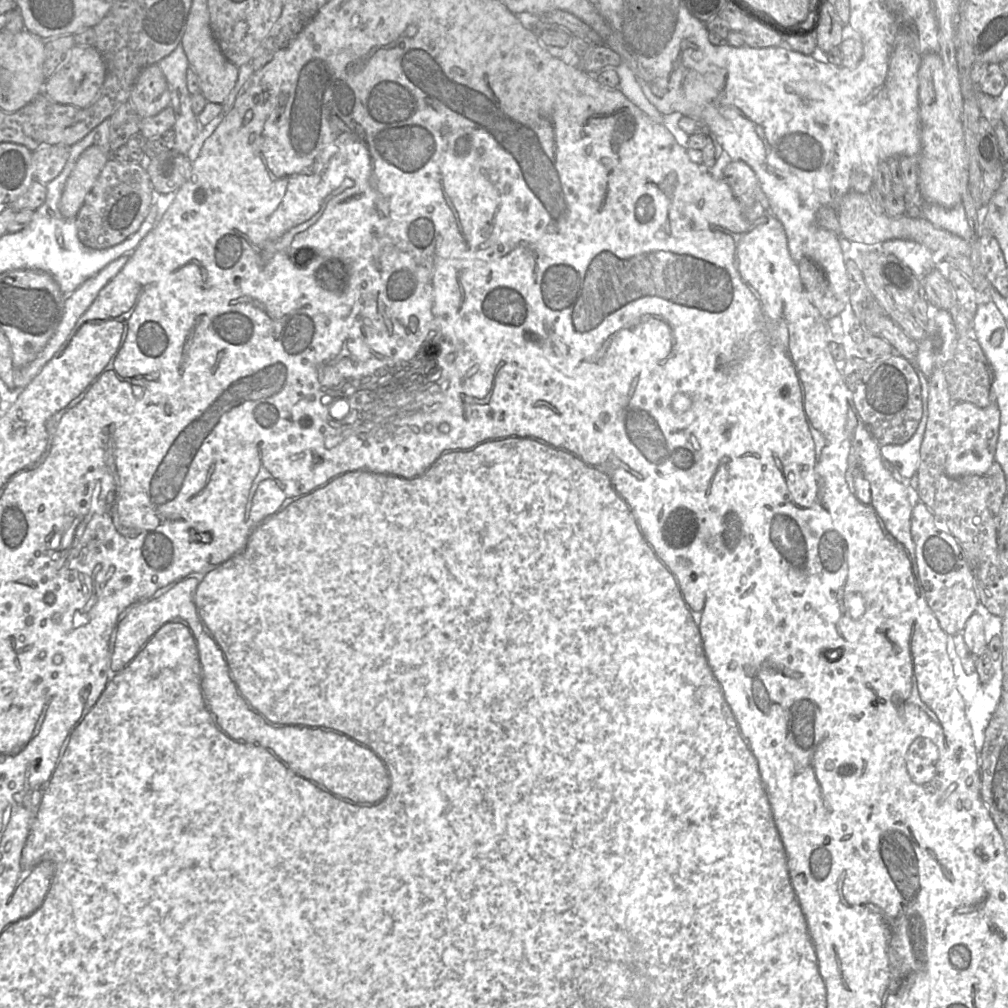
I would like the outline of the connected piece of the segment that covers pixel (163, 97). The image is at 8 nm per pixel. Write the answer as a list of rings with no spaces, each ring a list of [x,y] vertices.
[[[157,64],[147,66],[141,71],[131,89],[129,102],[141,119],[155,116],[170,107],[168,84]]]

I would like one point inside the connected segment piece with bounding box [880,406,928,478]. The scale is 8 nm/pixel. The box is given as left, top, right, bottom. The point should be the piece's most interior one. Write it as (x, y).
(905, 457)

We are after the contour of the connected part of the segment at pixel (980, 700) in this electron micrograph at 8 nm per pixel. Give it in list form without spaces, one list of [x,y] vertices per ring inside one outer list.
[[[1002,655],[994,661],[994,675],[986,684],[980,682],[978,674],[961,673],[958,665],[958,690],[964,701],[965,714],[969,722],[973,741],[981,755],[985,730],[992,719],[1003,692]]]

